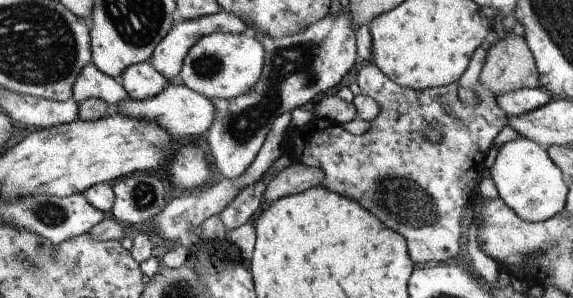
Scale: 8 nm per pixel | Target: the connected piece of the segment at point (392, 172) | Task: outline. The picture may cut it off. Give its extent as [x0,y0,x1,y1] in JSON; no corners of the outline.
[282,46,506,263]

